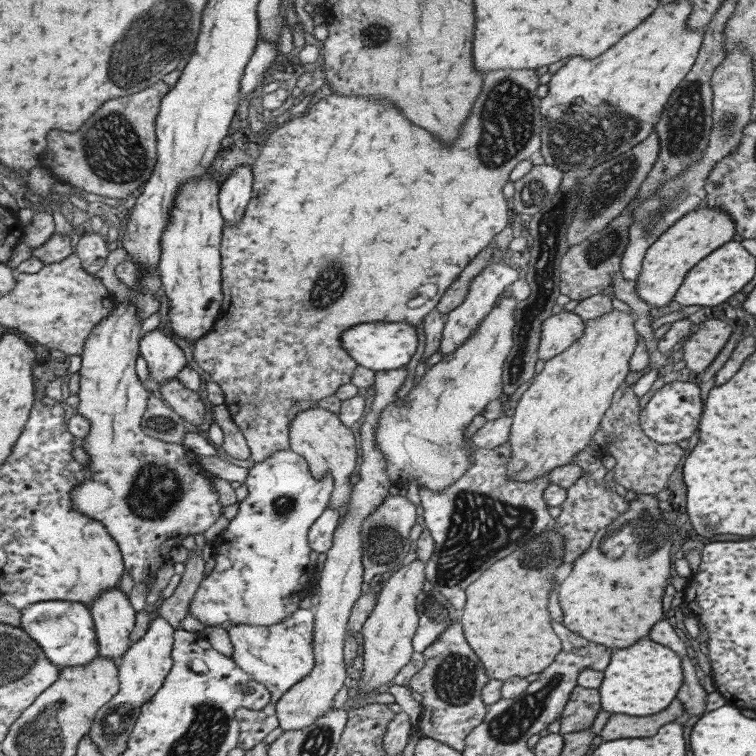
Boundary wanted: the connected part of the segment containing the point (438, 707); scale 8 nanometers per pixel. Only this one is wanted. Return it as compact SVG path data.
M461 622L450 624L423 654L426 664L409 682L409 686L422 695L423 710L417 728L423 736L463 751L467 735L486 717L487 705L481 698L481 690L489 681L488 675L468 645Z

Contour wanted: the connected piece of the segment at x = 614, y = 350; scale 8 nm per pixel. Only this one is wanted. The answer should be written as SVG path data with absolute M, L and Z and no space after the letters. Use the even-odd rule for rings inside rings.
M618 309L585 320L582 336L564 352L545 362L542 371L532 379L530 387L513 404L513 423L508 440L512 449L507 466L510 480L525 483L534 481L550 474L556 467L571 463L576 455L588 449L588 443L599 429L615 392L630 372L629 362L639 341L639 334L634 329L635 320L636 316L632 317L630 313Z

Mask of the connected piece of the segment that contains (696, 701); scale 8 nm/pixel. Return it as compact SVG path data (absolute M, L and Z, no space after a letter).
M690 655L682 658L684 684L678 692L678 700L682 700L690 717L702 715L706 710L707 694L710 688L703 687L696 677L696 667L690 662Z

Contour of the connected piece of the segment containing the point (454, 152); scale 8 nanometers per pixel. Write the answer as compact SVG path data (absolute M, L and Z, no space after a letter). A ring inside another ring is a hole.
M492 70L484 76L482 92L472 106L472 116L466 118L460 138L452 142L450 148L442 146L424 128L408 122L404 114L382 98L360 98L360 96L339 95L323 91L307 107L305 114L290 117L286 124L272 126L261 138L261 153L254 162L254 184L250 208L238 224L224 224L221 241L221 285L223 301L221 314L214 321L213 330L198 339L194 345L193 357L196 364L204 369L208 378L222 389L225 405L239 426L254 462L262 462L277 450L289 448L289 424L296 414L316 407L316 401L333 395L340 386L351 383L357 362L341 345L342 334L350 326L362 322L407 322L418 326L435 310L444 291L458 278L465 266L492 243L508 223L508 204L503 193L512 170L523 160L540 154L542 114L541 98L536 96L538 74L536 70ZM424 284L434 284L436 295L422 302L420 306L410 306L418 298L418 290Z

